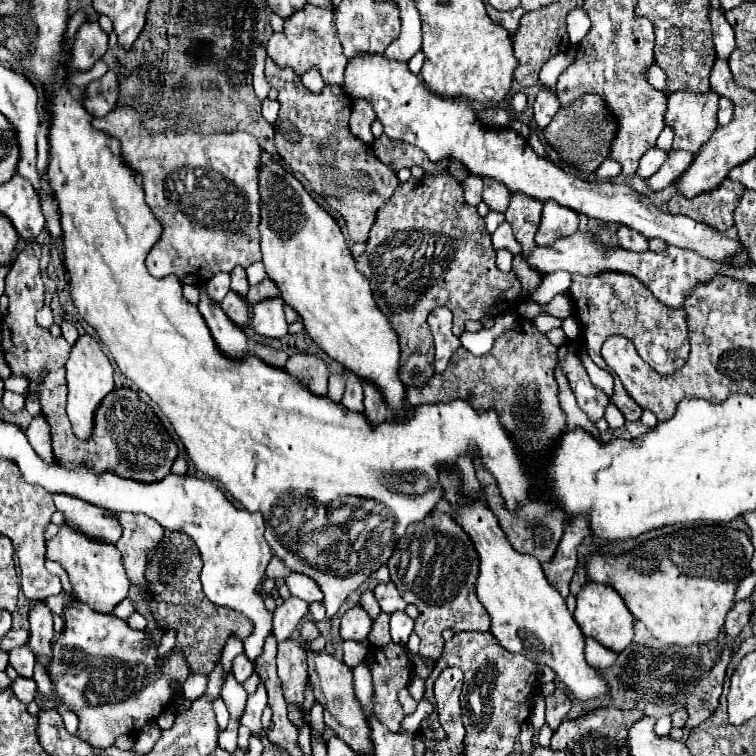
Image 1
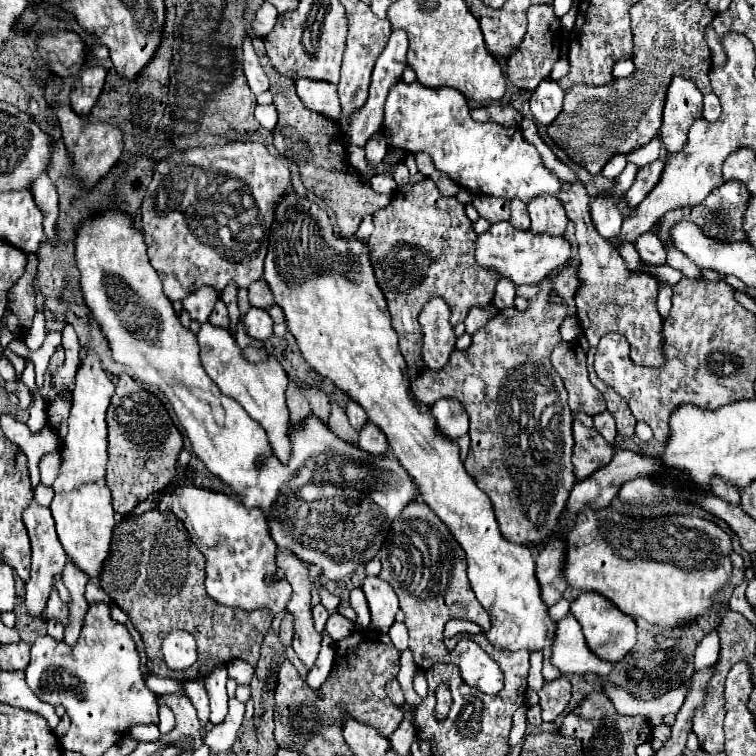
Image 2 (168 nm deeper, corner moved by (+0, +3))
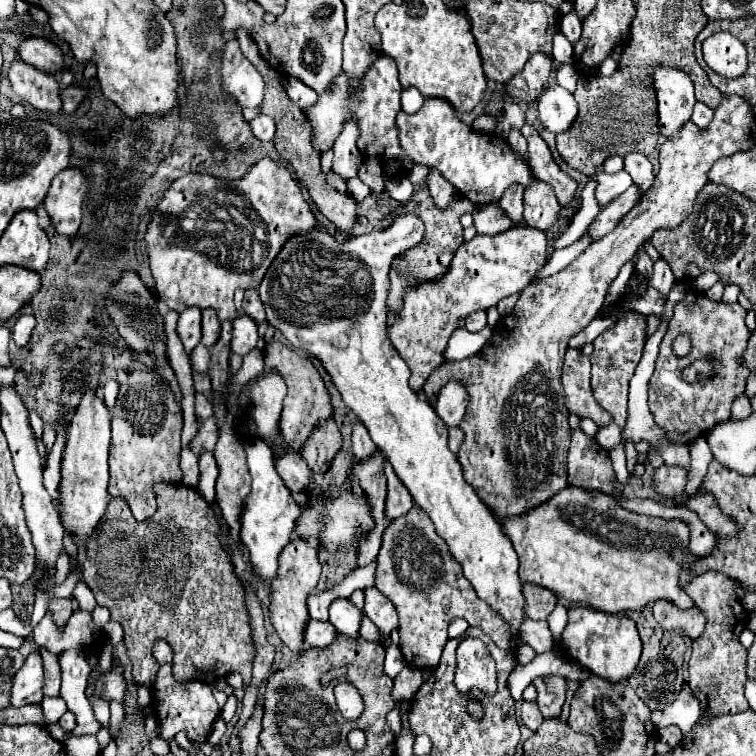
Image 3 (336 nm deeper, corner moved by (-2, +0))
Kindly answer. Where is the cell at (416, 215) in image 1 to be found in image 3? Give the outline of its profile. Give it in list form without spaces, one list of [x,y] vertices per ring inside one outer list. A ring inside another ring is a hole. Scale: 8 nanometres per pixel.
[[[423,188],[423,190],[415,192],[415,196],[412,196],[409,204],[397,208],[395,216],[405,214],[405,212],[417,212],[419,218],[425,222],[425,240],[419,246],[405,250],[401,256],[397,256],[393,260],[393,268],[389,272],[391,290],[389,290],[389,298],[387,298],[387,306],[391,312],[399,310],[403,294],[407,290],[411,290],[411,286],[417,286],[419,280],[435,280],[437,276],[445,274],[453,252],[463,244],[463,236],[461,236],[463,228],[459,224],[459,218],[467,212],[473,212],[473,202],[467,198],[459,198],[455,202],[451,202],[451,206],[447,206],[447,208],[437,208],[429,196],[429,190]]]

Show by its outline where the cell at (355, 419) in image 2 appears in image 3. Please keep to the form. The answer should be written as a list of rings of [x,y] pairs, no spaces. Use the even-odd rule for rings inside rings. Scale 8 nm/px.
[[[359,422],[355,426],[355,430],[353,430],[353,454],[355,454],[355,462],[367,460],[375,452],[377,452],[377,446],[371,442],[371,436],[367,434],[367,428],[363,428],[361,422]]]

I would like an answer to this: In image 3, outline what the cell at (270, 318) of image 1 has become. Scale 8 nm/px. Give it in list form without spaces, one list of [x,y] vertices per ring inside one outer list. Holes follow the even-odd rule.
[[[245,314],[235,318],[233,322],[233,338],[231,338],[231,352],[245,356],[247,352],[251,352],[257,346],[257,324],[251,322],[251,318],[247,318]]]

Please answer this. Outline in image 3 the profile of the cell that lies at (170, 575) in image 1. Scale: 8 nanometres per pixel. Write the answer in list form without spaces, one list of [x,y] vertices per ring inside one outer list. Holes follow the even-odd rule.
[[[155,484],[155,498],[157,498],[157,512],[153,514],[153,518],[147,518],[145,522],[135,522],[135,518],[131,516],[131,510],[125,506],[125,502],[121,498],[113,498],[107,506],[107,512],[105,516],[99,520],[97,528],[93,530],[91,538],[87,540],[87,548],[85,548],[85,574],[81,572],[85,584],[91,588],[91,592],[95,594],[97,598],[97,604],[99,606],[105,606],[109,608],[111,612],[111,620],[119,622],[123,626],[123,642],[125,642],[125,648],[127,648],[127,654],[131,658],[131,664],[133,664],[133,680],[137,684],[143,684],[143,686],[149,686],[153,680],[155,680],[155,674],[159,670],[159,664],[155,662],[155,658],[151,658],[153,654],[153,642],[157,638],[163,638],[171,644],[173,652],[175,652],[175,666],[173,666],[173,672],[175,672],[175,678],[179,682],[183,680],[199,680],[199,682],[217,682],[221,678],[225,678],[227,674],[231,672],[241,672],[243,676],[243,684],[245,688],[251,684],[251,664],[253,664],[253,654],[255,654],[255,646],[251,642],[251,628],[249,628],[249,614],[245,610],[245,598],[243,598],[243,586],[239,584],[237,576],[235,576],[235,568],[227,556],[227,552],[221,548],[221,542],[219,542],[219,522],[211,510],[211,506],[207,504],[207,500],[193,488],[187,488],[183,484]]]

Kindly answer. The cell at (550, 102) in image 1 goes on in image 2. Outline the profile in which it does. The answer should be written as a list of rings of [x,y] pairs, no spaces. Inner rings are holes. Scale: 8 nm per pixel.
[[[543,79],[543,83],[533,91],[529,101],[531,101],[533,119],[541,125],[549,125],[561,111],[563,89],[555,81]]]

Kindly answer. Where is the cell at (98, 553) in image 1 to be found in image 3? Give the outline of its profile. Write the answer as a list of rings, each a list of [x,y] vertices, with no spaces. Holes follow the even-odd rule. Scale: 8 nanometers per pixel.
[[[87,392],[81,398],[81,404],[75,410],[75,416],[71,420],[69,432],[67,432],[67,442],[63,450],[63,470],[61,470],[61,522],[65,530],[69,530],[75,538],[87,540],[91,532],[95,530],[97,522],[107,510],[109,504],[109,494],[107,494],[107,484],[109,484],[109,466],[107,466],[107,456],[109,456],[109,440],[111,440],[111,414],[105,408],[103,400],[95,392]]]

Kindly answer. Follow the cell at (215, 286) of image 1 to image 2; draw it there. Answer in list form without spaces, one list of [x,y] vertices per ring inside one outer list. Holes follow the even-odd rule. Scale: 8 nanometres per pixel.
[[[201,287],[193,291],[185,301],[183,307],[191,313],[191,319],[197,319],[199,323],[205,323],[219,299],[219,293],[213,291],[213,287]]]

